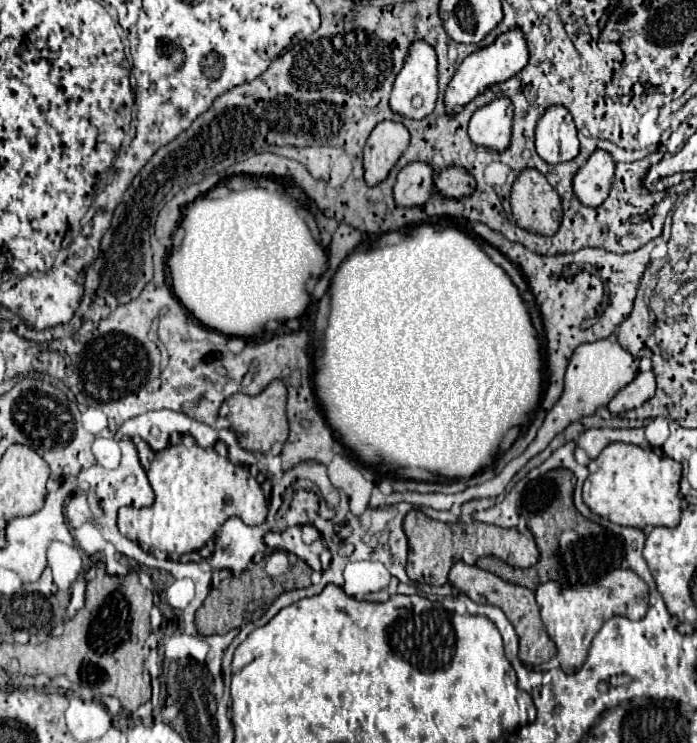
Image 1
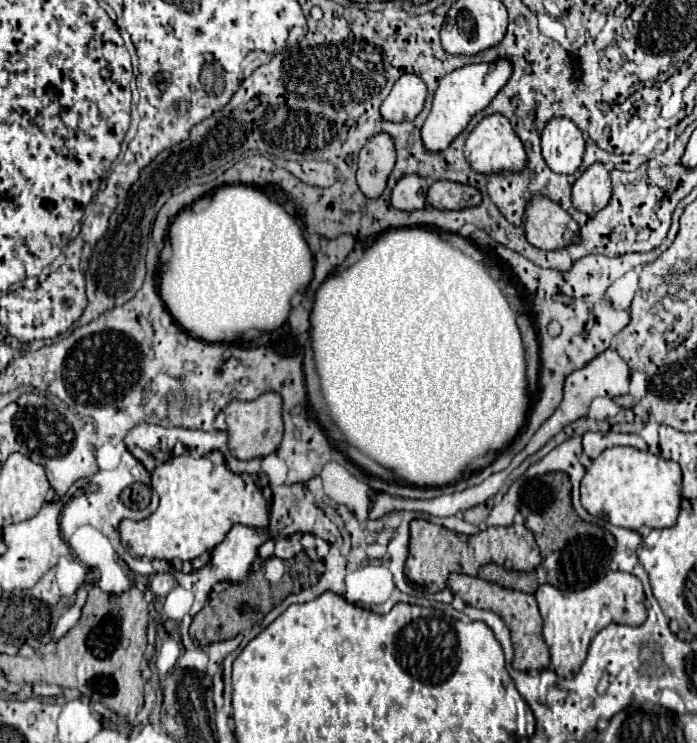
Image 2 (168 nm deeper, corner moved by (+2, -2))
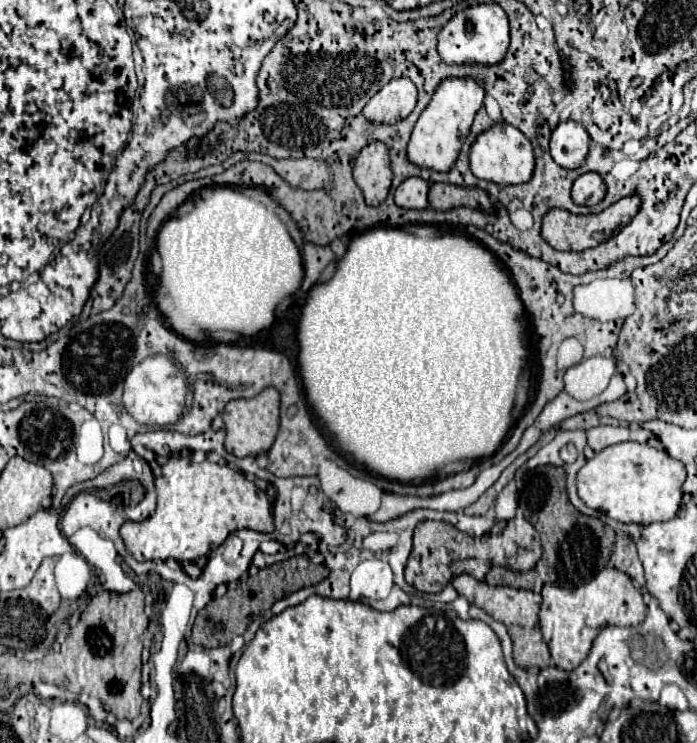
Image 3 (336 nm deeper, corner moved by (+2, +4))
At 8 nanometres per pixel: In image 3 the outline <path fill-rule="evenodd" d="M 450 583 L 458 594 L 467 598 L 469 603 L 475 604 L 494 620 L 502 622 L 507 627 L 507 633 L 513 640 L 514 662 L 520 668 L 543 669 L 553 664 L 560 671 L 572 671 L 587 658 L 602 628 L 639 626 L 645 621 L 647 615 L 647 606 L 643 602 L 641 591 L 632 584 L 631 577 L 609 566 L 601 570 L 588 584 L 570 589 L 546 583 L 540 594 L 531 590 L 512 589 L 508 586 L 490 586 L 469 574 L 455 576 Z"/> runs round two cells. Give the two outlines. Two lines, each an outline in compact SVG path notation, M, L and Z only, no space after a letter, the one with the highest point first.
M607 566L591 582L574 589L546 583L543 586L540 604L539 624L543 640L550 652L551 664L560 671L572 671L587 658L595 638L606 626L635 627L645 621L647 606L643 602L641 591L632 584L631 577L617 568Z
M469 574L455 576L450 582L461 596L465 596L469 603L475 604L494 620L502 622L507 627L513 645L513 658L520 668L543 669L551 666L550 652L541 635L539 624L540 604L542 595L524 589L512 589L508 586L490 586L485 581L476 580Z

